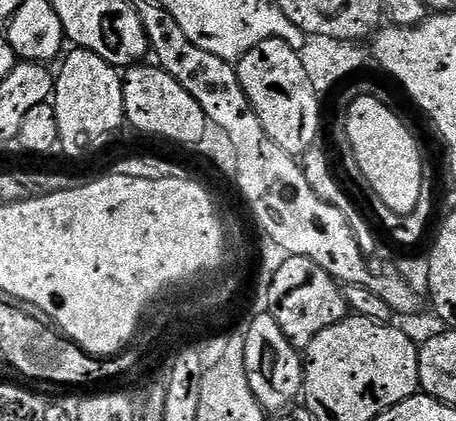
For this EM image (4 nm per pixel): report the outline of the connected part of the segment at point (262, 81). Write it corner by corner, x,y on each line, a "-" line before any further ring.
266,39
258,43
236,65
236,74
242,83
242,91
246,91
246,99
254,107
258,119
262,119
262,127
266,127
266,135
274,139
282,147
282,151
293,155
303,155
317,144
316,136
320,133
320,101
321,94
310,87
310,79
306,76
306,67
302,67
302,59
297,50
291,49
282,39

